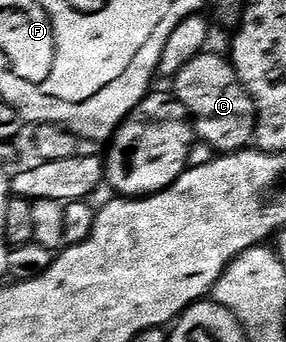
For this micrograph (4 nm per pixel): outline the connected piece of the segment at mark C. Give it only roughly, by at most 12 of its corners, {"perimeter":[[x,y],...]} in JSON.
{"perimeter":[[205,50],[174,78],[213,153],[245,151],[256,103],[231,59]]}

